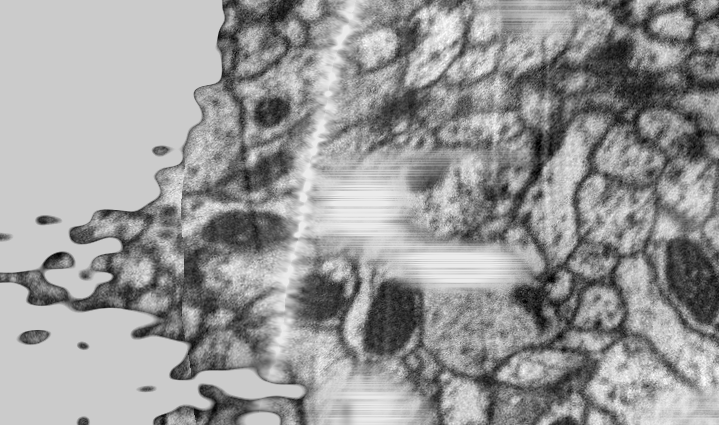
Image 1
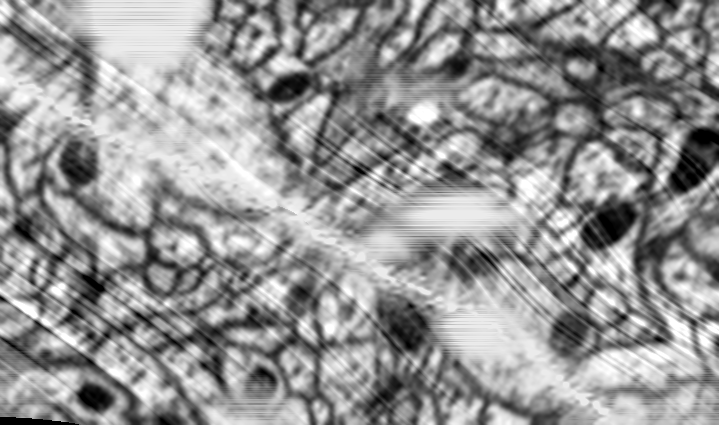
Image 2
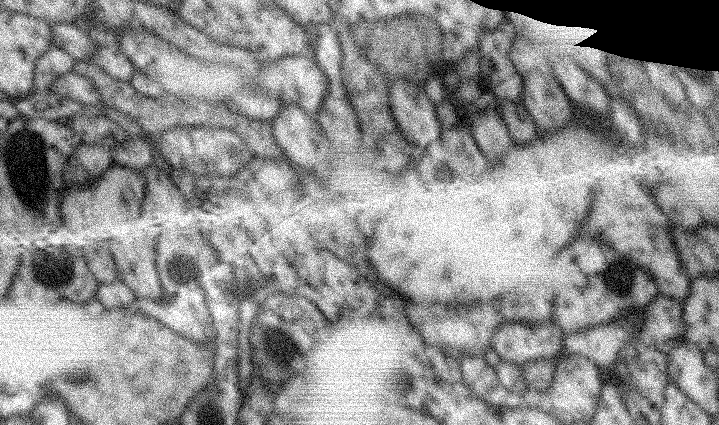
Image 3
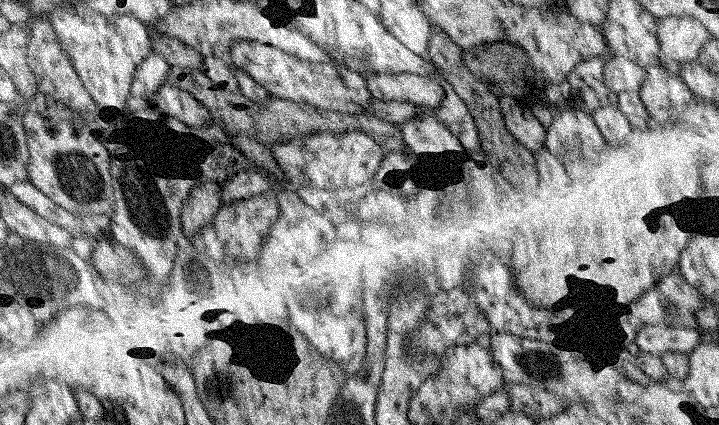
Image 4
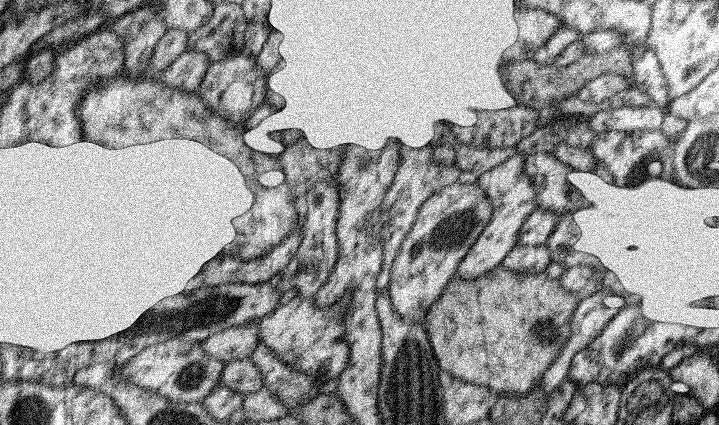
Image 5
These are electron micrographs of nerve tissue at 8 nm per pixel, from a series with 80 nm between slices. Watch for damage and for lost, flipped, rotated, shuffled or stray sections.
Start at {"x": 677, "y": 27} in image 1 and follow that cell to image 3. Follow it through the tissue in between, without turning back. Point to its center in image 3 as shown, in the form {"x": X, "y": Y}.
{"x": 109, "y": 58}

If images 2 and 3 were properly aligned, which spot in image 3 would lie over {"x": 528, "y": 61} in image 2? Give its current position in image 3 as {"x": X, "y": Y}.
{"x": 199, "y": 106}

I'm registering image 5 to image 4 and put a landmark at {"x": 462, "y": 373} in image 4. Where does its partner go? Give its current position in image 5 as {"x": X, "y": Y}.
{"x": 301, "y": 322}

